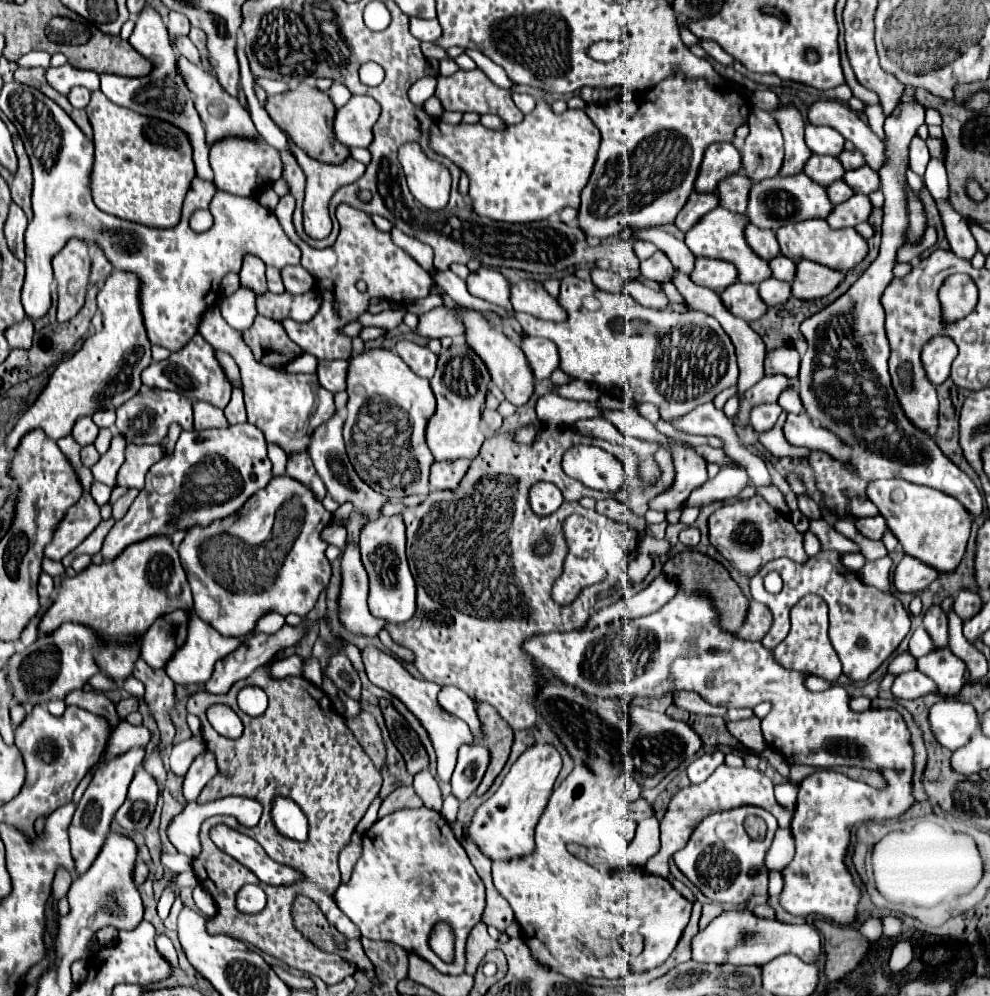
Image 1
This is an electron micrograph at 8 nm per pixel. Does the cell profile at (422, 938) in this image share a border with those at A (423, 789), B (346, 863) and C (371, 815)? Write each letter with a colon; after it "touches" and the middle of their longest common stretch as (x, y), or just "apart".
A: touches (431, 808)
B: touches (351, 873)
C: touches (371, 825)

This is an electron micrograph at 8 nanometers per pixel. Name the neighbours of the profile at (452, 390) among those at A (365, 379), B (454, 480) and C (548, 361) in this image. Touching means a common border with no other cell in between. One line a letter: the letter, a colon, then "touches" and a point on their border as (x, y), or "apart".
A: touches (429, 420)
B: touches (453, 460)
C: apart

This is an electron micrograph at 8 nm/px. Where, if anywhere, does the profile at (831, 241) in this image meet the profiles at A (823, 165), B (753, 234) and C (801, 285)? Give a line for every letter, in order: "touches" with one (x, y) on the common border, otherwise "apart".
A: apart
B: touches (778, 242)
C: touches (823, 264)

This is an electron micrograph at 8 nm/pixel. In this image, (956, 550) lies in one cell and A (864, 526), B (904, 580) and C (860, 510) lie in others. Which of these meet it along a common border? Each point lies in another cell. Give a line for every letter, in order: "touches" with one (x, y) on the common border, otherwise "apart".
A: touches (885, 520)
B: touches (923, 562)
C: touches (874, 505)

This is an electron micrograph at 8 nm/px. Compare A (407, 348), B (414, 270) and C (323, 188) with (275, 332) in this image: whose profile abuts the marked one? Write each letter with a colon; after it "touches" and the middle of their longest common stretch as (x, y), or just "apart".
A: apart
B: touches (289, 337)
C: apart

